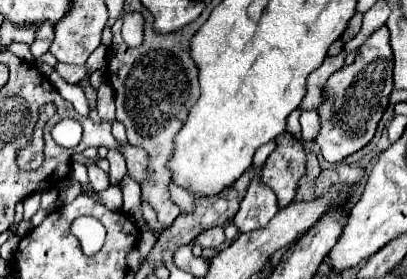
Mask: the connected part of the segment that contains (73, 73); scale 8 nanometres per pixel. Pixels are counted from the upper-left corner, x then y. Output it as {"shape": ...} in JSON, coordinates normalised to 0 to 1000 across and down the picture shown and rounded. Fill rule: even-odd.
{"shape":[[[143,226],[143,240],[138,240],[138,254],[143,254],[143,269],[157,283],[157,290],[167,290],[167,297],[177,297],[177,305],[187,305],[192,290],[201,290],[206,276],[216,276],[216,240],[187,240],[187,233],[152,233],[152,226]]]}

